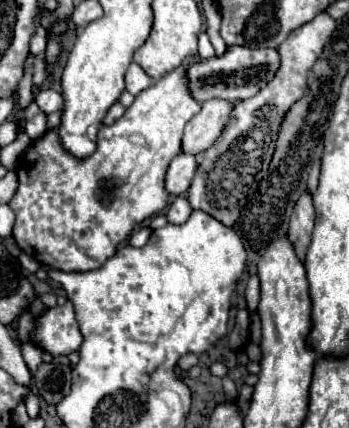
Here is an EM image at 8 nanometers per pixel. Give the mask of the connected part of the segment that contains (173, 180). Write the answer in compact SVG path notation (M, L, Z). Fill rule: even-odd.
M178 153L166 173L166 191L170 195L182 195L188 191L192 177L196 173L196 157L190 153Z

